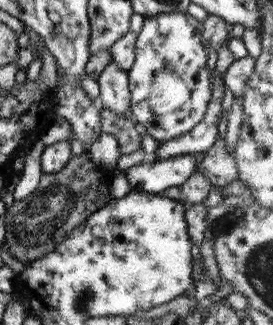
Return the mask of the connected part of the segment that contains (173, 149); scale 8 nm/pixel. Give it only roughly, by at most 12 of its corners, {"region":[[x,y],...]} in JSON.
{"region":[[224,75],[211,83],[205,117],[185,135],[160,142],[156,160],[205,153],[215,142]]}

